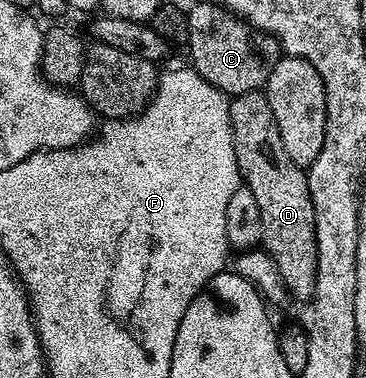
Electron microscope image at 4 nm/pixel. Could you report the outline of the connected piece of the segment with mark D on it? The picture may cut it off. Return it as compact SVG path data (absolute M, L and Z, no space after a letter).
M262 90L234 96L230 100L230 105L231 150L239 166L242 182L253 193L253 197L257 197L257 206L261 208L262 250L266 251L269 257L273 257L288 296L292 300L294 298L303 299L303 301L310 300L315 294L315 278L317 277L317 237L315 236L313 197L309 197L307 172L290 159L289 153L285 153L285 145L281 142L281 133L273 117L273 109L269 109L269 101Z

